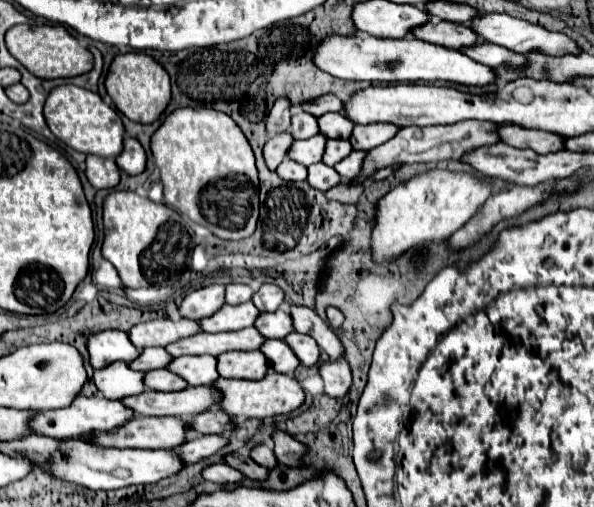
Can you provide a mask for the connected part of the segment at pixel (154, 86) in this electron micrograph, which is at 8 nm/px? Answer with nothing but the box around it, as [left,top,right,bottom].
[104,52,170,124]

